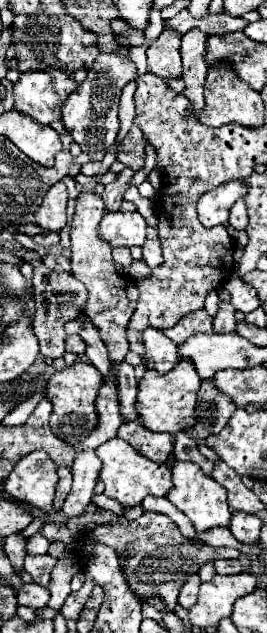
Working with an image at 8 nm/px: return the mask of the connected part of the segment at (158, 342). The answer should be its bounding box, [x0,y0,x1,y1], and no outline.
[142,328,182,374]

